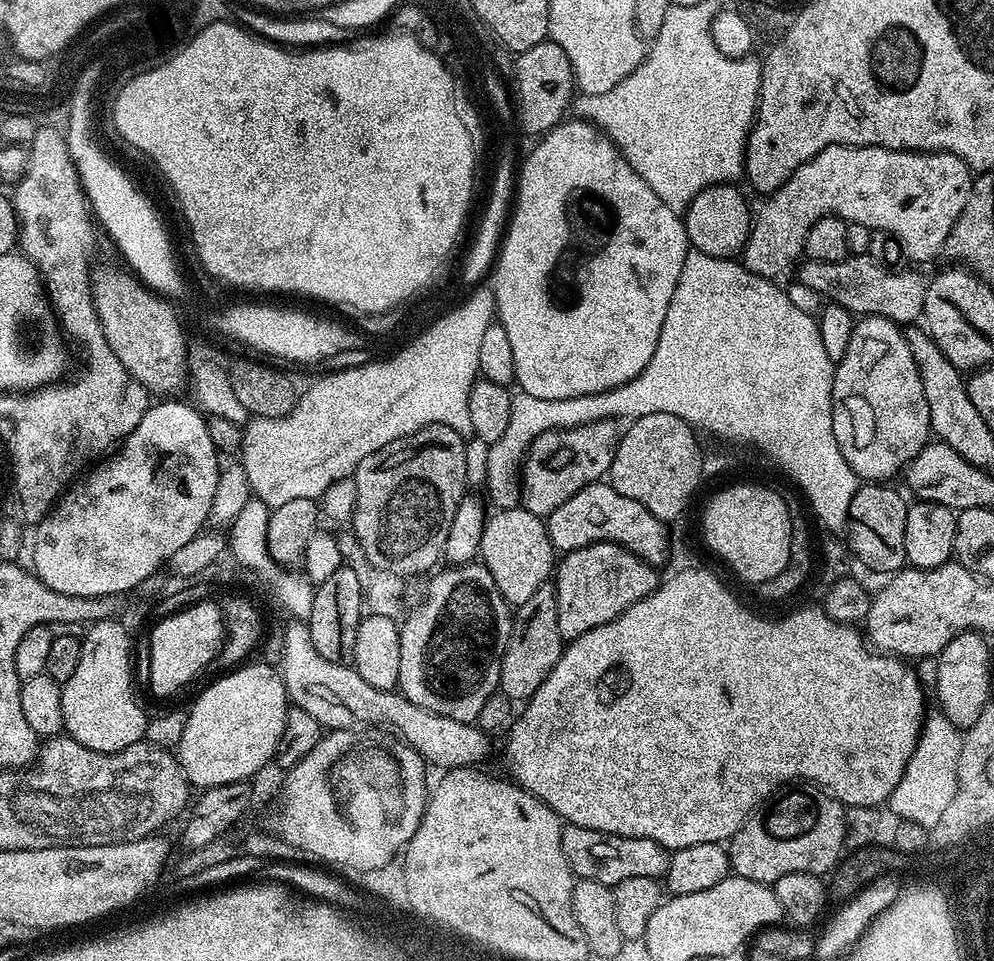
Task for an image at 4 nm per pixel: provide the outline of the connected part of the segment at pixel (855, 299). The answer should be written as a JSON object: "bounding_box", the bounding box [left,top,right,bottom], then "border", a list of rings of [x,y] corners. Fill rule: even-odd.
{"bounding_box":[798,254,926,326],"border":[[[852,254],[838,262],[805,259],[799,265],[799,268],[801,268],[798,282],[802,286],[810,286],[810,290],[814,290],[825,301],[842,306],[847,312],[853,313],[857,317],[885,316],[887,320],[893,320],[901,326],[915,325],[924,315],[924,299],[926,298],[925,277],[920,277],[916,272],[889,270],[885,265],[873,260],[871,255],[863,255],[855,256],[855,254]]]}

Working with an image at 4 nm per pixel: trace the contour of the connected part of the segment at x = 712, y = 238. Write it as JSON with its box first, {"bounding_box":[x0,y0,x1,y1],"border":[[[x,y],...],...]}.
{"bounding_box":[682,183,753,260],"border":[[[735,183],[715,184],[695,196],[682,213],[688,243],[702,254],[731,260],[743,253],[748,235],[752,232],[753,213],[748,213],[748,204]]]}

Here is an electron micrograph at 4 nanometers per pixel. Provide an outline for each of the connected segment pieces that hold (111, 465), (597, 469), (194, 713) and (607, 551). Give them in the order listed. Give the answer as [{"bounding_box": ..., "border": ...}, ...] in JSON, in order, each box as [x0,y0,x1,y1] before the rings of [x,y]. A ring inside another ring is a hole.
[{"bounding_box":[31,400,222,596],"border":[[[168,400],[165,404],[153,403],[149,407],[147,414],[150,424],[152,420],[152,444],[136,444],[136,439],[143,434],[146,428],[144,424],[134,426],[132,435],[124,437],[119,447],[111,453],[111,456],[113,455],[112,460],[108,460],[109,458],[101,459],[83,479],[73,483],[61,495],[52,511],[39,524],[35,525],[36,545],[32,548],[33,565],[31,564],[31,567],[42,583],[66,595],[120,596],[125,594],[124,592],[130,591],[131,588],[133,590],[139,589],[140,583],[143,580],[157,575],[167,565],[169,558],[174,554],[174,550],[179,550],[180,547],[186,546],[186,542],[190,542],[190,538],[200,535],[202,529],[208,524],[208,511],[214,502],[214,490],[218,487],[222,460],[216,457],[218,447],[211,438],[209,421],[206,419],[205,413],[199,407],[192,404],[191,406],[183,404],[180,400]]]},{"bounding_box":[521,420,619,518],"border":[[[599,420],[581,427],[540,434],[521,463],[521,505],[536,516],[547,518],[578,490],[601,481],[611,471],[619,437],[619,425],[613,420]]]},{"bounding_box":[178,662,290,790],"border":[[[263,662],[245,663],[216,680],[187,709],[186,730],[178,745],[178,759],[189,785],[203,790],[214,786],[226,786],[239,780],[248,782],[255,772],[260,772],[275,757],[276,747],[286,726],[286,714],[290,707],[288,692],[284,688],[283,675],[275,667]]]},{"bounding_box":[554,542,658,642],"border":[[[598,542],[563,553],[554,568],[558,598],[558,630],[566,642],[618,618],[634,602],[645,600],[658,586],[657,569],[621,544]]]}]

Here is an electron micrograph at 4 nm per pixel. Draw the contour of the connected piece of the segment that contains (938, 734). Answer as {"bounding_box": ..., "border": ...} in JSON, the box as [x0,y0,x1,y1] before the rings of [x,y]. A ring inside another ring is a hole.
{"bounding_box":[886,714,956,824],"border":[[[942,714],[929,715],[920,729],[914,754],[906,762],[906,770],[887,798],[886,808],[896,815],[897,821],[924,820],[931,824],[944,810],[944,805],[951,800],[953,780],[955,780],[956,734],[948,727],[948,719]]]}

